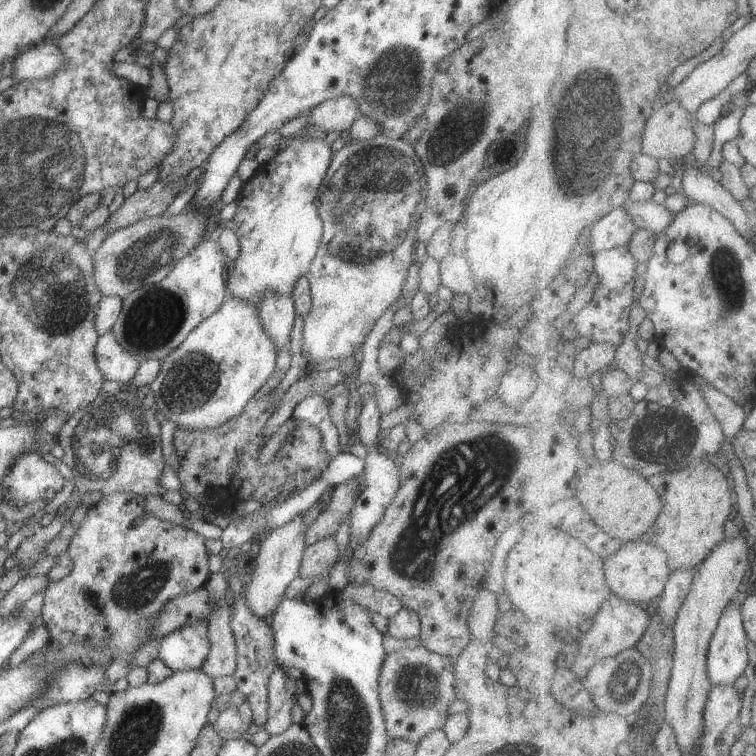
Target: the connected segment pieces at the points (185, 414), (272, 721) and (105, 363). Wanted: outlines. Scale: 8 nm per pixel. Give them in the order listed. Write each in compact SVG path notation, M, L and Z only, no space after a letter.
M228 295L220 308L204 318L194 330L190 330L184 342L161 363L158 376L150 384L150 390L156 399L154 410L172 420L179 428L218 428L228 422L228 418L242 414L246 404L268 387L267 381L276 368L276 360L276 344L264 330L257 307L252 302L244 302L244 298Z
M277 665L268 678L269 714L262 727L269 735L282 734L293 724L291 710L296 702L297 689L297 680Z
M112 331L99 338L95 354L104 379L128 387L130 380L137 374L139 361L120 347Z

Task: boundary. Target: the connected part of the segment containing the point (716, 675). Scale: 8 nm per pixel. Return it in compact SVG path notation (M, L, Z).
M730 602L728 610L724 610L724 617L720 620L709 653L713 683L736 684L744 677L748 664L751 664L750 642L743 605Z

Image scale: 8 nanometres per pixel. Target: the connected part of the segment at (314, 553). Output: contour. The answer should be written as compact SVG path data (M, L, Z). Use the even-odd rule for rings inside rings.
M334 537L318 540L308 545L302 558L299 576L305 578L318 578L328 572L340 556L340 550Z

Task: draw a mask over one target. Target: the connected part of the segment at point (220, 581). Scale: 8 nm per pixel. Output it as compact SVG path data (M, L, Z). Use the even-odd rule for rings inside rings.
M221 572L211 573L205 586L210 590L212 598L214 598L214 608L212 608L212 614L208 618L208 640L210 640L210 654L206 658L206 662L202 664L201 670L206 672L213 680L216 678L222 678L222 676L233 677L234 670L236 670L238 657L236 654L236 644L232 630L230 627L230 595L228 595L228 584L224 574Z

